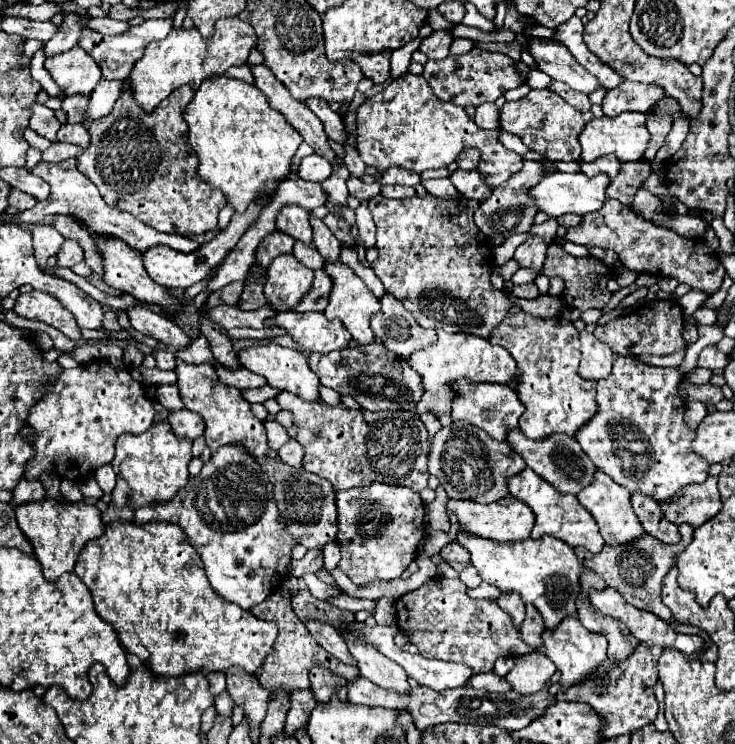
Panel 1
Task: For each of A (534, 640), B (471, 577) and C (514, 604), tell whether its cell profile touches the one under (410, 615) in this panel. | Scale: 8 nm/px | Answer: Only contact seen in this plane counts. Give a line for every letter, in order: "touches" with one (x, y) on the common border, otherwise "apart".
A: touches (524, 641)
B: touches (463, 583)
C: touches (508, 614)

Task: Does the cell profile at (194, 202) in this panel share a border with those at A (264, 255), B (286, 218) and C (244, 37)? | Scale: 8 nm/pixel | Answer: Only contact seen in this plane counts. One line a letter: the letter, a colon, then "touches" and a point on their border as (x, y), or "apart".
A: apart
B: apart
C: touches (159, 102)

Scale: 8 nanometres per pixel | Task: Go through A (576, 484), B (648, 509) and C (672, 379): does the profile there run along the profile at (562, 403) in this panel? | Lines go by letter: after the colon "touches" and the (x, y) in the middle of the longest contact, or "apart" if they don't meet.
A: touches (543, 438)
B: apart
C: touches (595, 412)

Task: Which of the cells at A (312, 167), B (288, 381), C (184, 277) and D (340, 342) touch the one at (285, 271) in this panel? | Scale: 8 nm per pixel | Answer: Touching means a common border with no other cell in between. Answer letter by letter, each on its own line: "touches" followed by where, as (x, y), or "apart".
A: apart
B: apart
C: apart
D: touches (284, 310)

